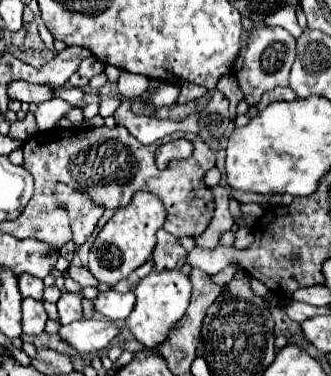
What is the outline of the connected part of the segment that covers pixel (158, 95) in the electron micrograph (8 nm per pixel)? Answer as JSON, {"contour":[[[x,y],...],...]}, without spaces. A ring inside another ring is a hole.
{"contour":[[[161,84],[157,92],[151,94],[149,100],[145,100],[147,104],[155,104],[155,106],[171,106],[177,102],[177,96],[179,96],[179,84]]]}

